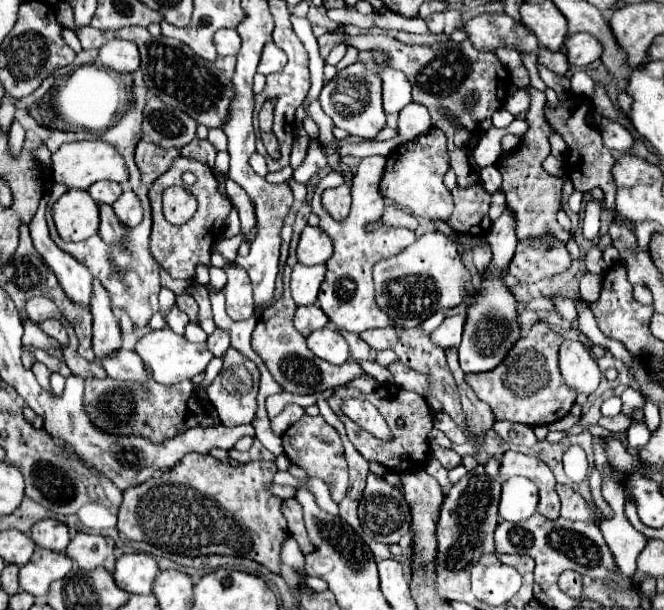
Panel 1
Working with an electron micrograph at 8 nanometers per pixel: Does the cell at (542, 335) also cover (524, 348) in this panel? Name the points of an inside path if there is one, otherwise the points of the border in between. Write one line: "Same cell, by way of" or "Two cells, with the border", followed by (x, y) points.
Same cell, by way of (532, 340)

